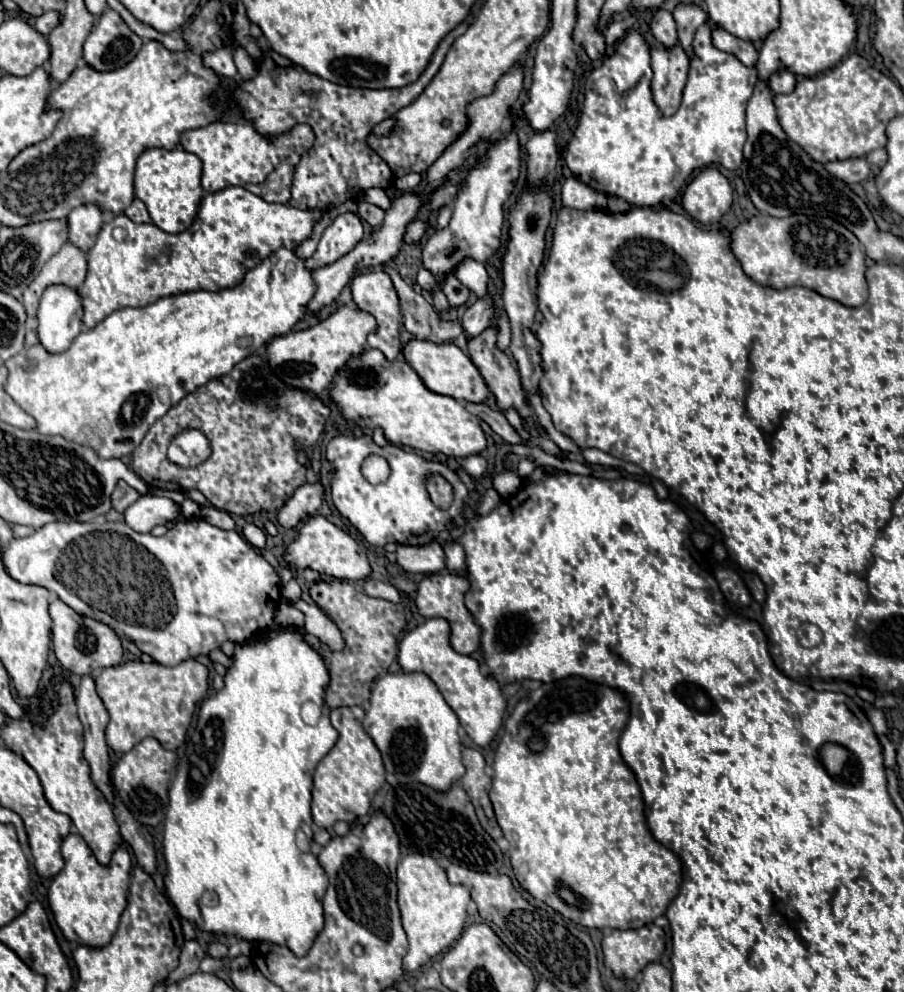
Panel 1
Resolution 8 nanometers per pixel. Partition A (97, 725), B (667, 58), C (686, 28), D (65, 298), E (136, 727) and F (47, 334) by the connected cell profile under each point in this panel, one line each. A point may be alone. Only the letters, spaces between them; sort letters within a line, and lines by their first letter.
A
B
C
D F
E

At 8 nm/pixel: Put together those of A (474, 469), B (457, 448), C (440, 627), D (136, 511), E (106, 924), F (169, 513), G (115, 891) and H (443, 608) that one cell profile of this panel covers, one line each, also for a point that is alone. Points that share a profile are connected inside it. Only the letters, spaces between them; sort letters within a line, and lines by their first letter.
A
B
C
D F
E G
H

